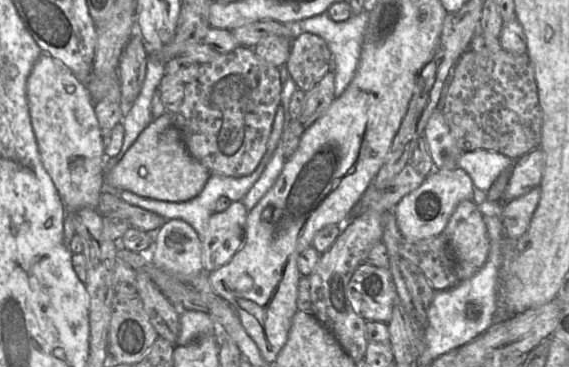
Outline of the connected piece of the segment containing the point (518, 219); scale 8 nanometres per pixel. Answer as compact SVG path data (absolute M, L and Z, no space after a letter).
M537 187L529 193L505 203L501 219L507 238L518 241L525 235L539 201L540 187Z

